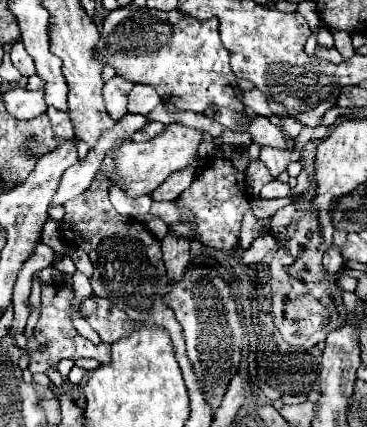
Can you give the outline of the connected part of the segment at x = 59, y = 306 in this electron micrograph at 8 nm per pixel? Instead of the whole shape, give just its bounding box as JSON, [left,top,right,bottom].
[29,284,111,372]

